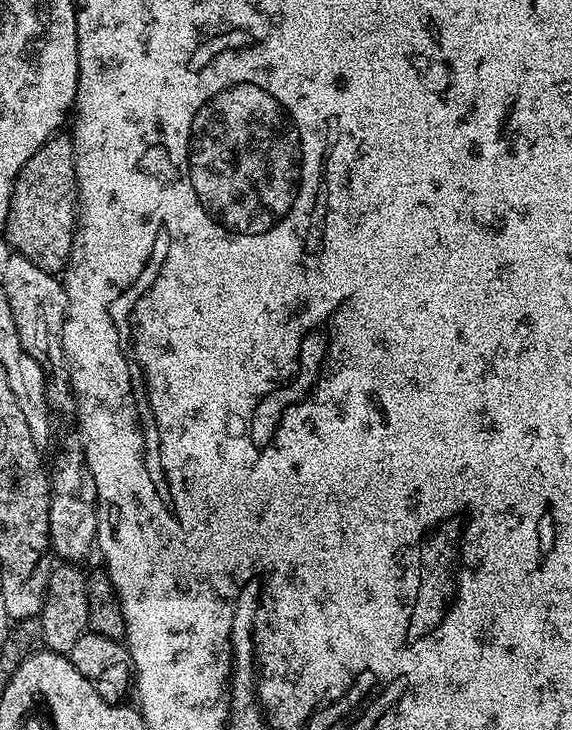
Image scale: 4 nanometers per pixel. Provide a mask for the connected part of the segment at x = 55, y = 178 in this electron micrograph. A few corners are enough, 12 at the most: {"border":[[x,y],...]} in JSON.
{"border":[[57,134],[17,174],[2,236],[60,274],[77,223],[76,155]]}

